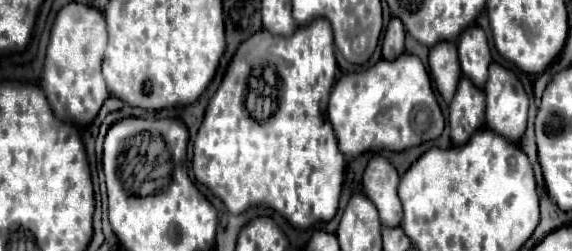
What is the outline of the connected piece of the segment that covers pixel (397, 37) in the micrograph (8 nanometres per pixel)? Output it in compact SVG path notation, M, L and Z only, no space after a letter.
M392 18L386 32L384 32L384 40L382 40L382 56L386 60L398 58L404 52L404 24L400 22L400 18Z

